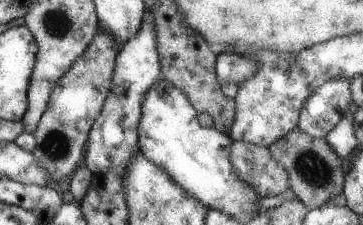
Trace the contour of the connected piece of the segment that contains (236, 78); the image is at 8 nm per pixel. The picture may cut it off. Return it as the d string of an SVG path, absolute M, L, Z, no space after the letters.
M229 52L217 53L215 66L216 77L220 84L235 83L240 85L243 81L253 77L258 70L257 62Z

